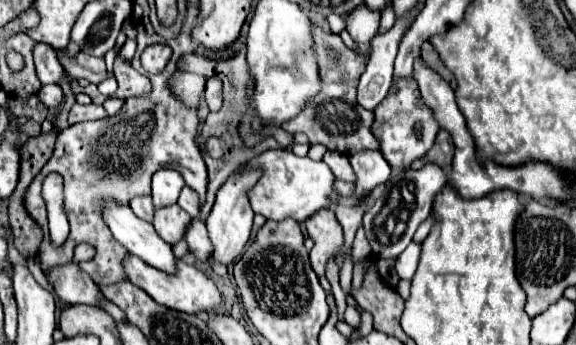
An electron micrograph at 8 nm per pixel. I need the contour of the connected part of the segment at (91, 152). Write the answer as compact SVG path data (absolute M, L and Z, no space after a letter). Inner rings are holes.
M184 26L180 40L170 42L174 54L162 74L148 74L140 64L140 54L144 48L136 50L136 56L132 58L132 66L136 66L140 74L150 78L152 82L150 94L144 94L140 98L128 98L122 110L112 118L72 124L58 132L54 154L42 170L60 170L64 178L64 204L70 222L70 236L62 246L54 246L50 242L46 206L40 196L32 196L32 202L28 202L28 212L42 226L46 234L40 244L42 270L72 262L74 248L78 244L90 244L96 248L96 256L86 264L82 264L80 268L88 272L98 286L114 284L126 278L122 268L122 258L128 252L122 244L114 240L110 228L104 224L100 214L100 200L110 196L118 202L128 204L128 200L134 198L136 194L150 194L150 178L160 168L176 168L182 174L186 186L194 188L200 194L200 204L204 206L206 190L208 190L208 170L200 148L196 146L196 134L198 134L196 108L184 106L184 102L180 102L170 90L170 78L178 72L178 60L184 54L194 52L196 48L188 38L190 30L192 30L190 26ZM120 124L124 126L124 132L120 132Z

